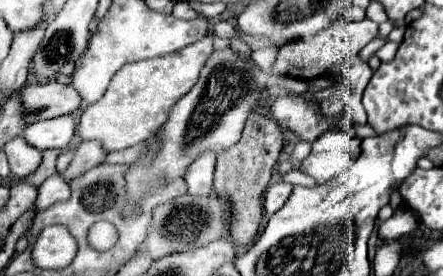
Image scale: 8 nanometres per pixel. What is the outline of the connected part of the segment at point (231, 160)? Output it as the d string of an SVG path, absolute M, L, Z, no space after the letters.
M251 113L243 131L241 141L217 155L215 167L215 193L221 199L227 199L231 205L231 219L229 219L229 233L235 241L239 251L245 251L251 241L255 239L263 211L261 211L261 193L267 189L271 179L271 169L277 163L277 157L283 147L283 135L279 125L259 113Z

